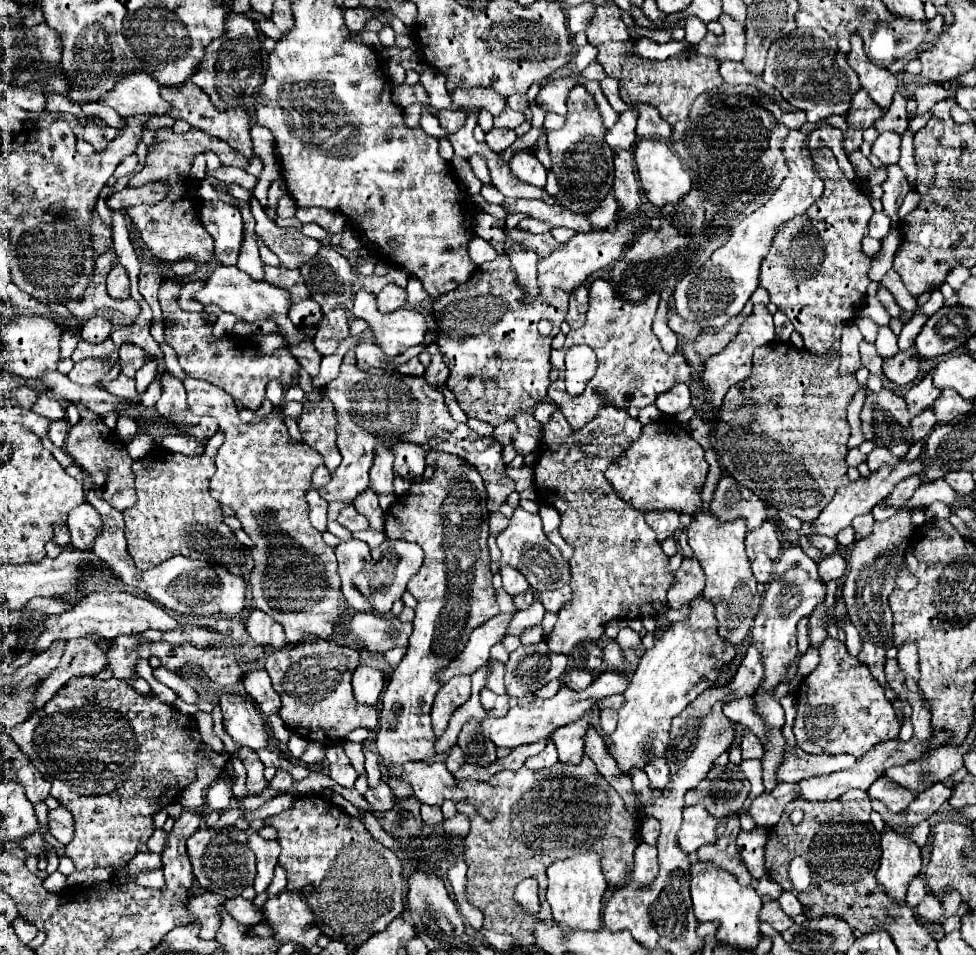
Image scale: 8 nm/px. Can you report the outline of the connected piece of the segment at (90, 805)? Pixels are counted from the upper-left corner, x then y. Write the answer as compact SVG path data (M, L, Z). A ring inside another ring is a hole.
M94 676L68 680L68 684L58 690L40 712L34 712L26 722L14 726L8 736L30 756L34 766L50 778L50 794L72 812L74 838L66 846L66 856L70 856L76 870L108 868L118 872L124 868L138 852L136 844L148 842L152 836L152 814L176 802L180 792L196 778L194 770L198 764L198 750L202 748L202 738L192 716L178 712L158 696L136 694L136 690L124 680L100 680ZM112 712L118 712L118 716L130 724L130 732L134 732L134 764L114 764L116 732L112 726L116 726L116 718Z

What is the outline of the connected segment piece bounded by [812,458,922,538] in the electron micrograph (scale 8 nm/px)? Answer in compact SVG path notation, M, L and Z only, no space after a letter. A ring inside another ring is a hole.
M904 458L896 464L896 466L882 466L878 472L870 474L866 480L856 480L854 484L848 484L844 488L838 488L838 492L834 494L834 498L830 500L830 504L820 512L820 516L814 520L814 528L812 532L816 534L826 534L830 538L834 538L838 534L838 530L842 530L844 526L848 526L856 516L860 514L868 514L872 512L872 508L882 502L890 492L892 492L892 486L898 484L900 480L912 476L912 474L920 474L922 472L922 464L920 460L914 460L912 464L908 464Z

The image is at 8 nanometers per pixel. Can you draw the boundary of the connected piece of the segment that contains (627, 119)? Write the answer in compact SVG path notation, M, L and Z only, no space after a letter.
M628 110L620 114L620 120L606 132L606 142L614 152L630 150L636 142L636 110Z

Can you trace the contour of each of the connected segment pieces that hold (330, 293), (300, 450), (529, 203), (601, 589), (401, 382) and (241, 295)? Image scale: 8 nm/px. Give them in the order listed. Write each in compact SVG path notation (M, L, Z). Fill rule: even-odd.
M322 246L316 256L312 256L306 264L300 266L300 272L302 272L302 278L304 278L306 286L308 286L308 290L310 290L310 296L320 304L322 312L330 312L330 310L334 310L338 306L344 306L344 308L348 308L348 316L350 316L350 308L352 308L354 294L358 292L358 288L364 288L364 290L368 290L372 294L378 294L390 282L398 282L398 286L404 288L408 278L410 278L410 274L404 268L398 268L398 266L390 266L386 276L372 274L372 276L358 278L350 270L350 262L342 254L338 254L332 246Z
M188 376L184 380L184 388L188 392L190 410L194 414L214 416L218 420L218 430L224 434L224 444L216 454L216 474L210 480L210 496L236 512L238 520L242 522L242 530L254 542L254 546L250 548L254 558L254 570L250 572L250 586L256 608L270 614L274 620L278 620L284 626L288 642L298 642L306 632L318 634L320 638L328 638L334 632L334 620L338 620L338 616L342 614L340 610L342 604L346 604L346 598L342 596L340 590L340 576L338 576L334 548L330 548L322 540L322 534L310 524L308 504L304 498L306 490L312 484L314 470L322 466L322 456L318 456L318 452L314 452L306 444L292 442L284 420L280 420L278 416L270 414L262 420L244 424L238 416L234 398L222 388L208 384L206 380L196 380Z
M506 198L504 210L508 214L522 212L530 218L538 218L542 222L548 222L552 226L566 226L576 232L590 232L590 222L586 216L574 214L558 204L548 204L544 200L526 200L526 198Z
M614 406L602 408L580 430L572 430L558 408L550 416L550 422L542 424L540 456L534 462L534 488L542 504L558 510L562 518L558 532L574 548L570 560L572 602L558 612L558 622L548 640L552 652L570 654L578 642L596 642L614 618L650 616L658 622L670 608L666 604L666 592L674 584L674 572L666 570L668 556L662 552L644 514L630 508L604 478L604 470L640 434L640 420Z
M350 350L342 360L340 376L324 386L324 396L332 400L336 410L336 442L342 454L342 464L332 474L332 480L320 488L320 496L328 502L354 502L358 494L368 488L374 448L378 444L386 444L390 448L398 442L428 444L430 448L440 448L470 462L484 478L490 512L498 510L514 490L514 482L506 476L506 466L502 462L502 446L492 436L486 440L470 430L468 424L458 424L450 416L442 392L430 386L424 376L402 376L396 370L360 372L354 360L354 350Z
M214 266L210 274L204 280L204 286L194 294L194 300L198 300L202 306L218 306L222 312L236 314L236 318L246 320L246 322L256 322L256 320L274 320L280 326L282 336L288 340L290 346L302 342L306 336L314 336L316 328L296 328L290 318L288 318L288 308L290 308L290 294L278 286L272 286L268 282L256 282L252 280L246 272L238 270L236 266Z

